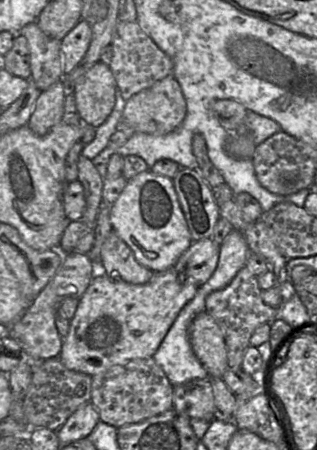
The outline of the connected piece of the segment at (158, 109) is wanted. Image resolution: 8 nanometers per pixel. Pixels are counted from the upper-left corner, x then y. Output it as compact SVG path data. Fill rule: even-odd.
M173 75L156 82L132 96L125 105L119 130L127 134L142 132L151 135L165 135L177 129L187 113L187 105L182 89Z

